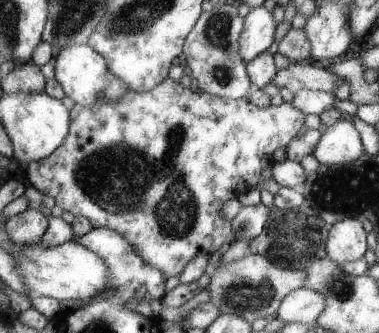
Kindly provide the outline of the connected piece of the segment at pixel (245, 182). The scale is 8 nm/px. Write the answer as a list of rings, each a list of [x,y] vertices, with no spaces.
[[[169,78],[162,80],[159,84],[147,89],[145,92],[127,90],[114,101],[97,101],[88,107],[75,103],[71,110],[68,110],[68,113],[70,121],[63,142],[47,156],[26,164],[27,180],[39,192],[53,198],[54,204],[61,208],[62,211],[70,212],[74,217],[83,217],[89,220],[92,228],[107,227],[117,231],[133,246],[144,263],[158,268],[158,271],[163,273],[166,278],[179,274],[185,264],[196,254],[205,253],[207,256],[210,256],[219,247],[226,247],[234,241],[230,221],[226,221],[220,215],[222,204],[226,200],[249,191],[249,188],[254,188],[257,180],[259,180],[261,170],[270,165],[273,150],[279,146],[285,147],[291,140],[291,137],[296,136],[303,124],[304,117],[300,110],[293,108],[287,102],[276,100],[268,107],[258,107],[251,104],[247,96],[242,96],[240,99],[230,99],[206,93],[199,88],[198,91],[193,92],[189,88],[183,88],[179,81],[173,81]]]

